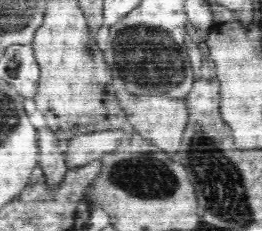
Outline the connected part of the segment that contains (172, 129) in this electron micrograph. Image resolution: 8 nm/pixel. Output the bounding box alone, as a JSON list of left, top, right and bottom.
[116,90,188,154]

